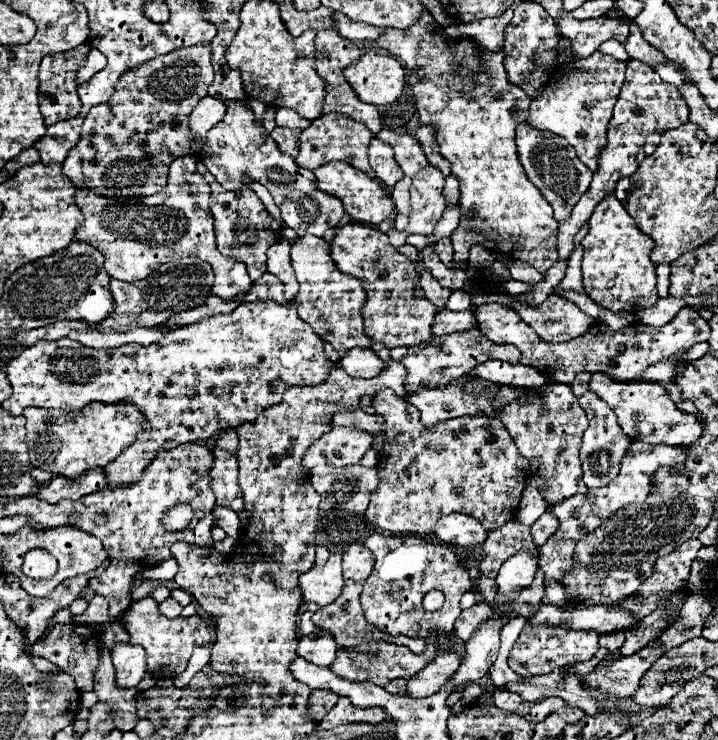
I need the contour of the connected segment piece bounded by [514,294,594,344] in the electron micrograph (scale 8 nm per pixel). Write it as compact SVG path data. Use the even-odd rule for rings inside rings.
M550 294L540 306L514 304L516 312L526 324L530 324L538 336L550 344L568 342L588 332L594 318L584 314L576 304Z

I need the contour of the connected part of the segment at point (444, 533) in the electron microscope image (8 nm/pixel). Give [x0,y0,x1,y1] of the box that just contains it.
[434,514,488,548]

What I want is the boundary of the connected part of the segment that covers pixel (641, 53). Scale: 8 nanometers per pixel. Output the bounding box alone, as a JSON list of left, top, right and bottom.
[624,20,670,66]

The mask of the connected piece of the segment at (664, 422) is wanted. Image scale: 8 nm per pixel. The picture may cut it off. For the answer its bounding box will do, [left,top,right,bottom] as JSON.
[590,374,702,446]

